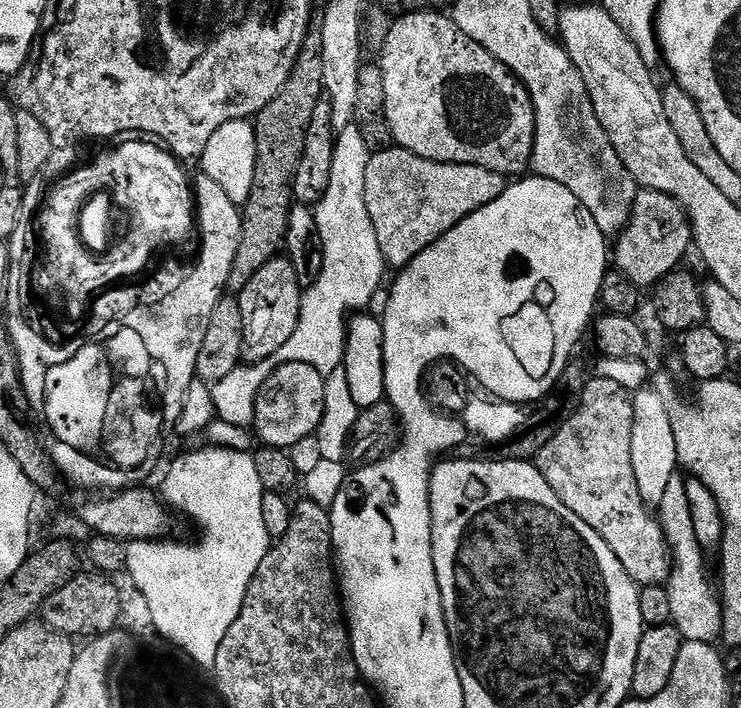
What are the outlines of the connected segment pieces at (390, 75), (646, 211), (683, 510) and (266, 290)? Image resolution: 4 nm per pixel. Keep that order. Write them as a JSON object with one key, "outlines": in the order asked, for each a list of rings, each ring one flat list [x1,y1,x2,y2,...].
{"outlines":[[[440,10,431,12,409,12,406,16,393,19,392,29,384,40,384,49,380,52,378,67,384,83,384,117,388,123,388,135,399,147,408,152,418,154,427,160,442,162,443,164,469,164,470,166,482,166,486,170,494,170,494,174,505,178,520,178,529,171,534,150,534,138,536,137,536,119,534,118,534,106,530,94,524,89,520,79,508,69,502,62,498,62,492,54,486,51,478,42,474,42,456,24,451,15]],[[645,188,637,191,630,222,615,241,614,264,619,272,630,278,630,282,655,286,683,265,680,263,693,244,692,226,684,207,672,196]],[[678,474,670,478,666,494,658,505,658,519,664,528,664,537,672,549,672,575,668,577,667,589,670,594,670,614,687,642,716,644,724,631,722,600,714,589,708,585,708,568,704,565,706,550,698,542,698,533,690,515,690,502,686,499,688,480]],[[277,258,266,262,254,278,238,293,242,322,244,323,244,341,242,342,241,361,244,364,257,364,270,354,278,354,286,342,290,342,290,334,298,326,300,317,300,298,302,285,298,282,298,274,292,261,287,258]]]}

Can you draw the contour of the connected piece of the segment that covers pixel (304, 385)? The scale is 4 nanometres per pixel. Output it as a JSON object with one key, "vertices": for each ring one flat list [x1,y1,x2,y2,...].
{"vertices":[[290,362,278,366,278,370,274,370,274,374,270,374,270,378,266,378,266,382,256,399,256,413,252,419,252,424,254,429,256,428,256,436,260,439,259,443,270,448,287,450,294,446,294,442,302,442,302,438,315,436,316,427,322,422,322,414,324,413,325,379,326,377,316,369,315,364]]}

